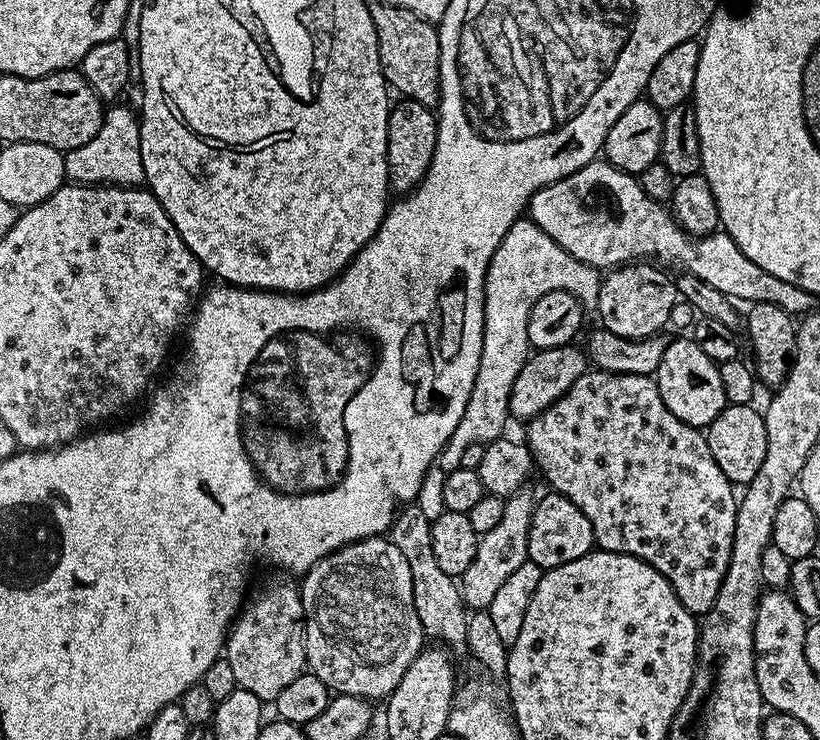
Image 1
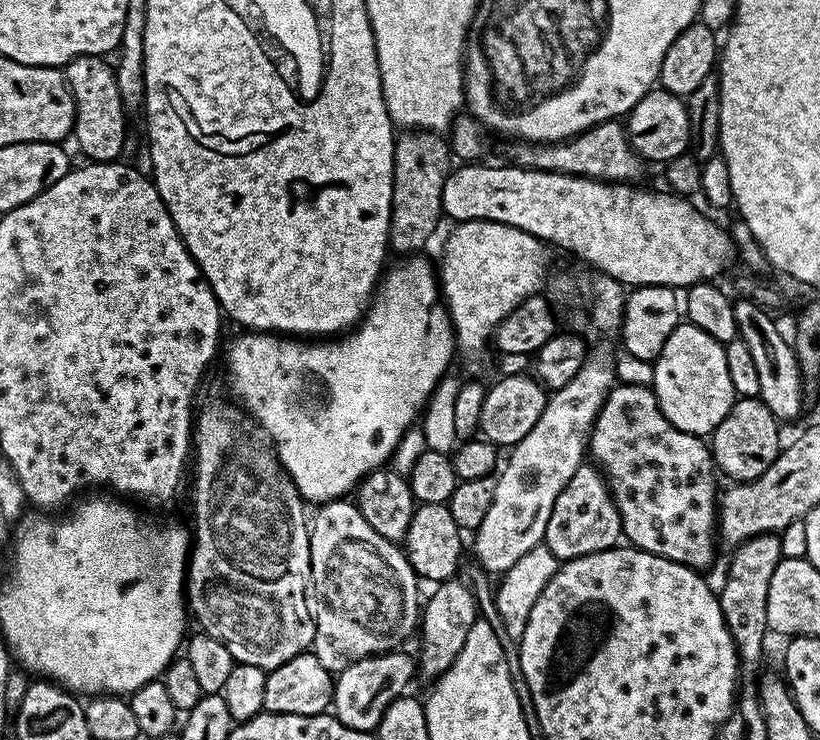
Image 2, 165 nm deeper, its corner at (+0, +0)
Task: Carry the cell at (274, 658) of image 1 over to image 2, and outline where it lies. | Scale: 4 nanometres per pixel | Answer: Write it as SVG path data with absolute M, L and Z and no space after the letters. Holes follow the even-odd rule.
M216 400L204 409L199 409L194 420L194 464L196 460L196 477L192 480L192 512L196 515L196 532L194 528L194 547L190 552L190 561L186 569L186 604L196 615L199 631L205 632L210 638L218 638L226 650L236 660L237 664L260 667L265 673L273 672L282 662L290 662L298 654L309 651L315 642L315 618L310 607L310 578L311 558L309 536L309 517L304 517L305 501L300 499L300 491L289 479L275 451L263 439L255 440L252 437L254 424L246 418L235 403L227 404L224 400Z

